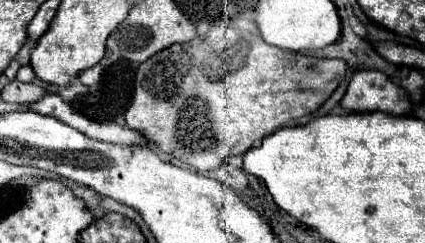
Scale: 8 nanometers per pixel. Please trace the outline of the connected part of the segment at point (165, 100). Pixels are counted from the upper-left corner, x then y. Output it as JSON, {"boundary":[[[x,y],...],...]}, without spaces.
{"boundary":[[[229,19],[229,21],[221,21],[221,23],[215,23],[213,29],[205,35],[205,37],[197,37],[189,43],[181,43],[181,45],[171,45],[169,49],[165,51],[159,51],[157,55],[149,57],[145,63],[139,65],[137,69],[137,77],[135,77],[135,95],[133,95],[133,101],[125,113],[125,121],[131,129],[137,129],[137,131],[143,131],[153,143],[159,145],[161,151],[185,161],[187,165],[199,169],[199,171],[211,171],[211,169],[217,169],[219,165],[223,165],[229,157],[233,155],[243,155],[247,149],[251,149],[253,145],[259,145],[267,135],[275,133],[279,127],[283,127],[287,121],[291,119],[297,119],[305,113],[311,113],[315,111],[317,107],[321,107],[329,97],[331,93],[337,89],[339,81],[345,77],[345,63],[341,59],[315,59],[315,57],[307,57],[307,55],[299,55],[299,53],[291,53],[291,51],[281,51],[279,47],[273,47],[269,43],[265,43],[261,37],[257,37],[259,31],[257,31],[257,25],[249,19]]]}

